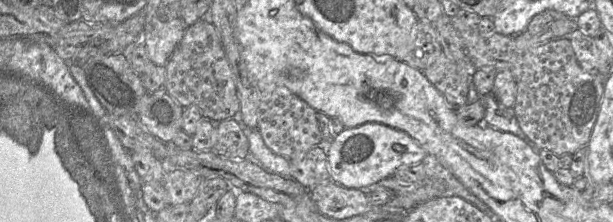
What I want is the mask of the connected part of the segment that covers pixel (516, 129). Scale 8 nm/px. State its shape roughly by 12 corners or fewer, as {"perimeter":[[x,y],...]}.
{"perimeter":[[492,93],[481,96],[485,126],[512,133],[539,154],[521,130],[513,107],[500,104]]}

